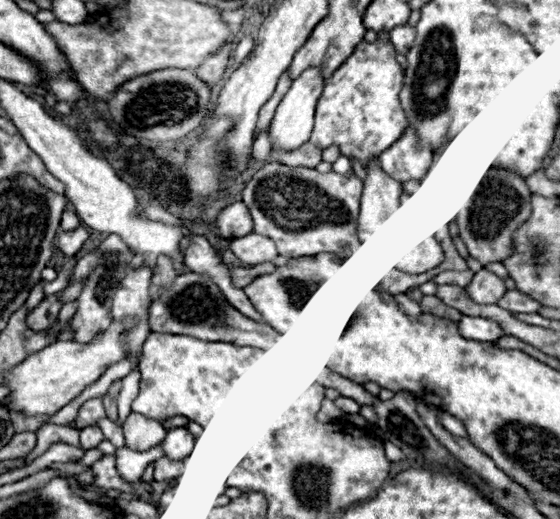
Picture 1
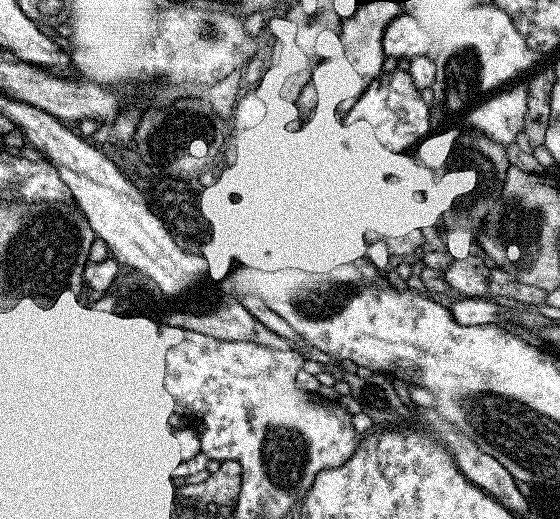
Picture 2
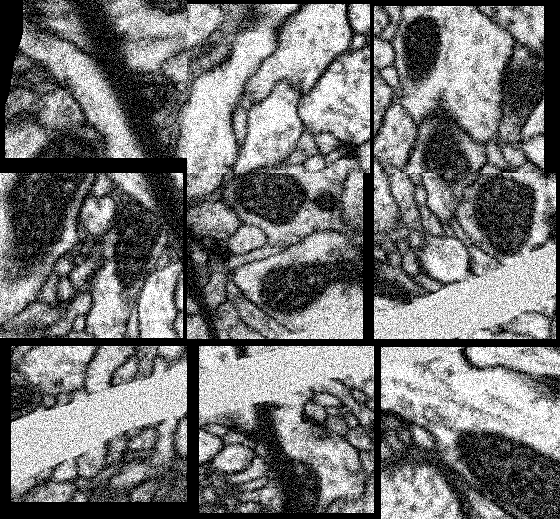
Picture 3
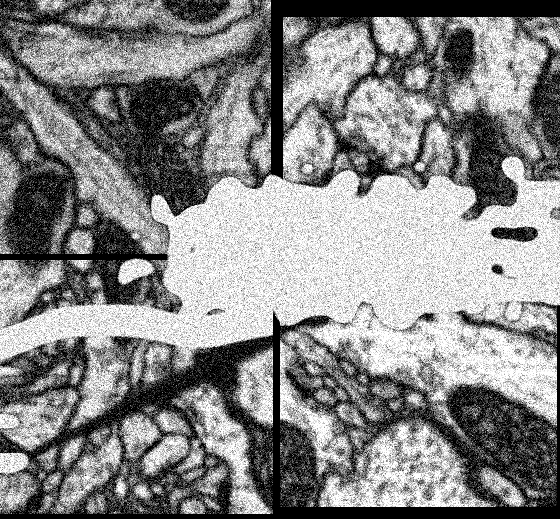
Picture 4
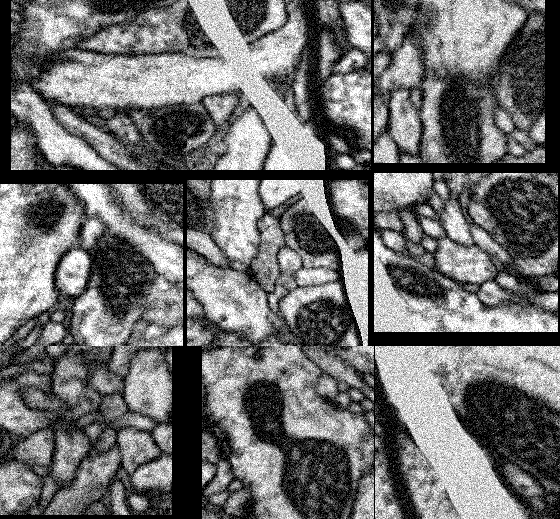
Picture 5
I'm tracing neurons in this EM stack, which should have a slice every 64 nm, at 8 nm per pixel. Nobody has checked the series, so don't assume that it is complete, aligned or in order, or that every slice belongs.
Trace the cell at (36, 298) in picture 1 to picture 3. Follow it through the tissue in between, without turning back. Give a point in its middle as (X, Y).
(49, 293)

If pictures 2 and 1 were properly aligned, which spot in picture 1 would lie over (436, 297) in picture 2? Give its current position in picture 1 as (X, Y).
(449, 312)

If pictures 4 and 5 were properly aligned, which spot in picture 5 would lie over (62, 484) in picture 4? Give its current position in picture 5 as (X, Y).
(63, 483)

